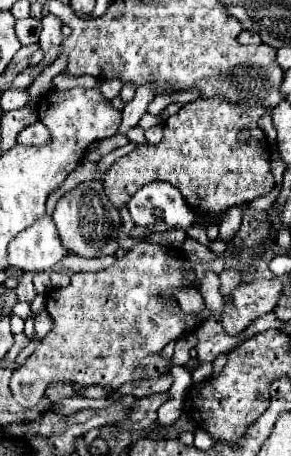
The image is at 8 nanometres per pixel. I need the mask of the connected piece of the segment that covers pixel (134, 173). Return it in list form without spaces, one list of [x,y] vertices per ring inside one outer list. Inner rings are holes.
[[[220,96],[200,98],[182,106],[178,114],[166,120],[160,144],[136,146],[130,154],[112,164],[102,178],[106,196],[116,208],[124,208],[136,190],[160,180],[176,186],[196,212],[224,214],[232,206],[268,194],[274,188],[274,176],[270,172],[270,144],[258,128],[258,120],[264,112],[264,108],[234,108]],[[242,128],[252,132],[246,144],[236,140]]]

